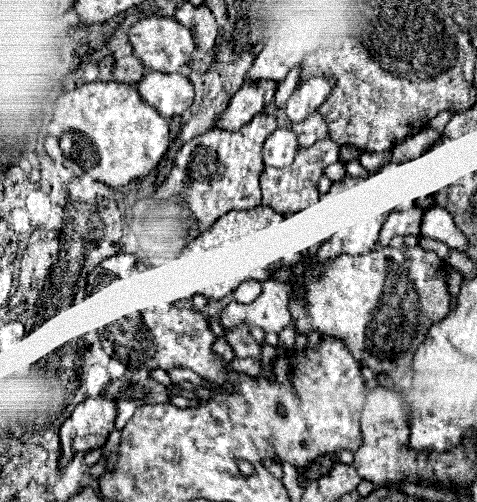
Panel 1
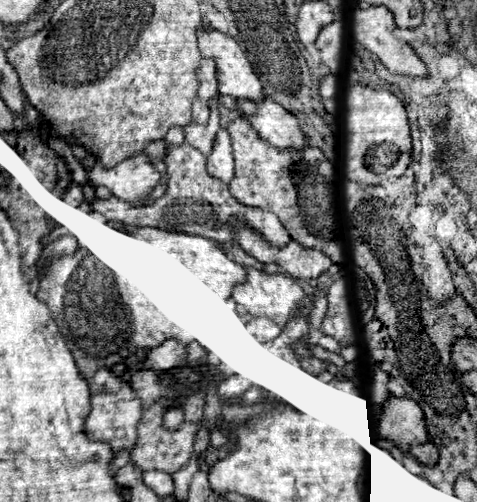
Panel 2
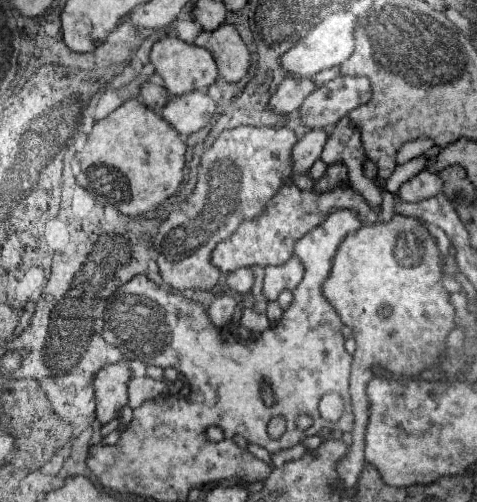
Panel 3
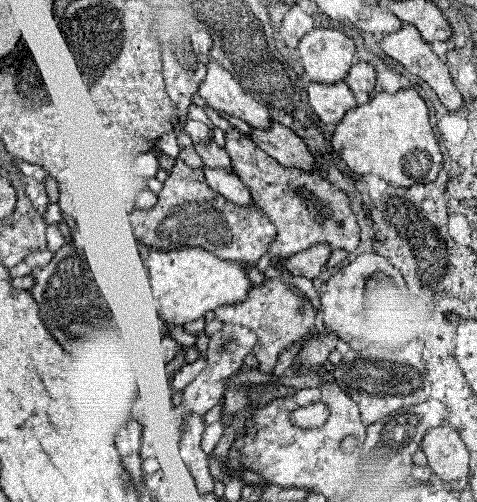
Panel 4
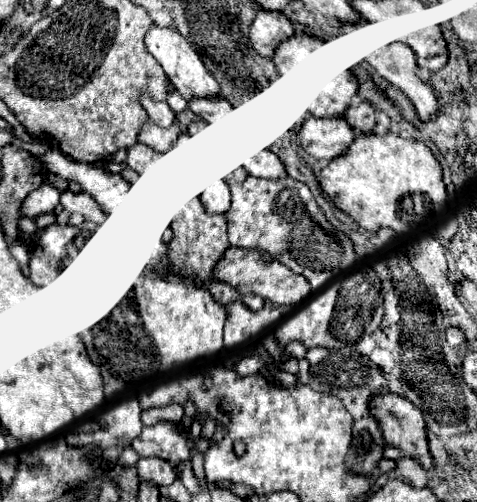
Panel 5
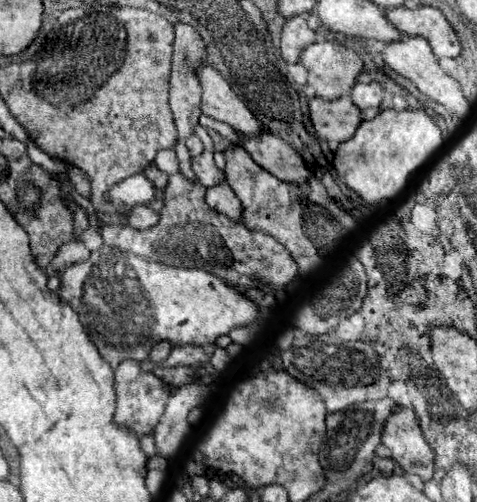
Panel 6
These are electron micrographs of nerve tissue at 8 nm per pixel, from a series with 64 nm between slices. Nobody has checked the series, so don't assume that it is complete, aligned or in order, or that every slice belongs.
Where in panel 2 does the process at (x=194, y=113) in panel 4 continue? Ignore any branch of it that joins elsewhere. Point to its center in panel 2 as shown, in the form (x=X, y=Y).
(x=202, y=137)

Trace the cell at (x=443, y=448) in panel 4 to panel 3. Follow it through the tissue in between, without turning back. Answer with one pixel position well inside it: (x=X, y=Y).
(x=110, y=383)

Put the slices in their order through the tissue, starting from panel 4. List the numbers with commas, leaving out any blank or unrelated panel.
4, 6, 2, 5, 1, 3

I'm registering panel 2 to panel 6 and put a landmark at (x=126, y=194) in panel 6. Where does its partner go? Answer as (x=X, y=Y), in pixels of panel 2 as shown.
(x=130, y=173)

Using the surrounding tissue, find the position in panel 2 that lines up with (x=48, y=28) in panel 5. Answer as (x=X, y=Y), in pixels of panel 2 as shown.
(x=71, y=7)

